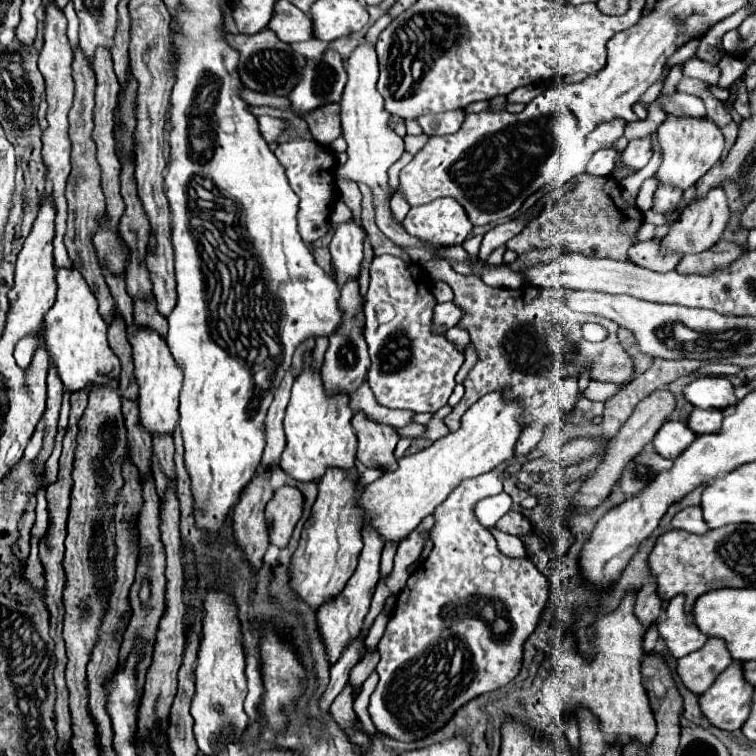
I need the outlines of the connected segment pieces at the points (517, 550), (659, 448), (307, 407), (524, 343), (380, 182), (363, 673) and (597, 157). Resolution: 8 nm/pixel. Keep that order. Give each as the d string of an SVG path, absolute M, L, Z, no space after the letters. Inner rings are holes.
M491 529L491 533L493 533L493 537L497 539L497 547L499 547L499 551L501 551L503 555L507 555L507 557L511 557L511 559L527 557L527 551L525 551L523 543L519 543L517 537L513 537L513 535L509 535L509 533L501 533L501 531L497 531L497 529Z
M665 421L653 439L655 451L665 459L677 459L697 435L681 421Z
M311 353L305 355L305 369L295 379L291 401L285 413L285 437L287 447L281 455L279 467L293 477L295 481L309 483L319 481L327 469L337 467L343 471L355 469L355 453L357 453L357 437L351 427L353 411L349 411L349 397L337 395L329 397L323 393L321 375L311 369Z
M433 259L433 261L427 261L425 265L425 271L435 277L435 279L441 279L445 281L453 291L455 291L455 297L453 297L453 303L463 311L463 317L459 319L457 327L465 329L471 337L471 343L477 351L477 363L475 367L469 371L463 387L465 387L465 395L463 399L453 407L453 413L445 419L445 425L449 427L449 431L457 431L459 429L459 423L461 423L461 417L463 413L475 403L479 401L483 395L491 393L491 391L501 391L505 395L507 401L511 399L517 399L521 401L523 405L523 419L521 423L525 427L533 425L535 421L535 415L537 415L537 407L541 403L537 403L537 387L533 391L533 383L529 385L529 377L553 377L553 379L565 379L565 377L581 377L581 371L585 367L589 367L589 379L593 381L603 381L603 383L623 383L627 381L631 375L633 375L633 361L631 357L623 351L623 347L619 345L619 339L617 339L617 329L619 325L613 325L613 321L609 319L603 319L603 317L595 317L595 315L585 315L585 313L577 313L577 311L571 311L567 307L567 293L565 289L568 287L535 287L535 285L521 285L519 289L495 289L495 287L489 287L485 285L477 275L459 275L451 269L449 261L445 259ZM585 323L599 323L603 325L609 335L605 341L601 343L591 343L591 341L585 341L583 335L581 335L581 327Z
M361 43L353 49L347 59L347 73L349 81L343 91L341 99L341 127L343 137L347 141L347 163L337 167L337 175L341 179L349 179L355 183L367 183L373 189L375 209L377 209L377 225L379 229L397 245L403 247L427 247L423 241L409 237L403 225L397 225L389 213L389 185L387 185L387 169L403 155L403 139L389 129L389 113L383 107L381 93L377 93L377 79L379 79L379 65L375 45Z
M367 651L367 653L365 653L365 659L359 661L357 667L353 667L353 673L349 675L349 681L353 683L353 699L357 699L357 695L361 693L361 685L363 685L363 681L371 675L371 671L375 669L375 663L377 663L377 661L379 661L379 655Z
M601 149L589 159L587 173L589 175L611 175L615 169L615 161L617 161L617 151Z

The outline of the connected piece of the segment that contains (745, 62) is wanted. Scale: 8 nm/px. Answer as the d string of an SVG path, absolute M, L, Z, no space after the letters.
M724 54L719 61L718 66L721 69L721 79L719 79L719 87L729 87L731 83L735 83L737 79L741 79L745 75L745 69L749 67L751 57L745 59L733 59Z

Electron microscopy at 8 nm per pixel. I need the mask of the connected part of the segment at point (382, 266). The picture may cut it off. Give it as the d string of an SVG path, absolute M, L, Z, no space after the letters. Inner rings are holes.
M381 255L373 259L371 285L365 303L365 317L367 317L365 339L371 353L371 369L367 383L379 405L389 409L409 409L413 413L433 413L439 411L443 405L447 405L447 399L455 389L455 375L463 365L463 353L457 351L455 345L445 339L445 335L431 333L433 307L435 307L435 297L431 295L429 279L419 265L403 261L393 255ZM381 303L389 303L395 309L395 317L387 323L381 323L377 319L377 305Z

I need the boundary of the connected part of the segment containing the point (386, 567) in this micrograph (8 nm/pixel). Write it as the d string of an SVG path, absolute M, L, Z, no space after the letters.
M387 543L385 545L385 549L383 549L383 553L381 553L381 565L379 565L379 581L383 579L383 577L387 577L387 575L391 575L391 571L393 571L393 555L395 555L395 543Z

